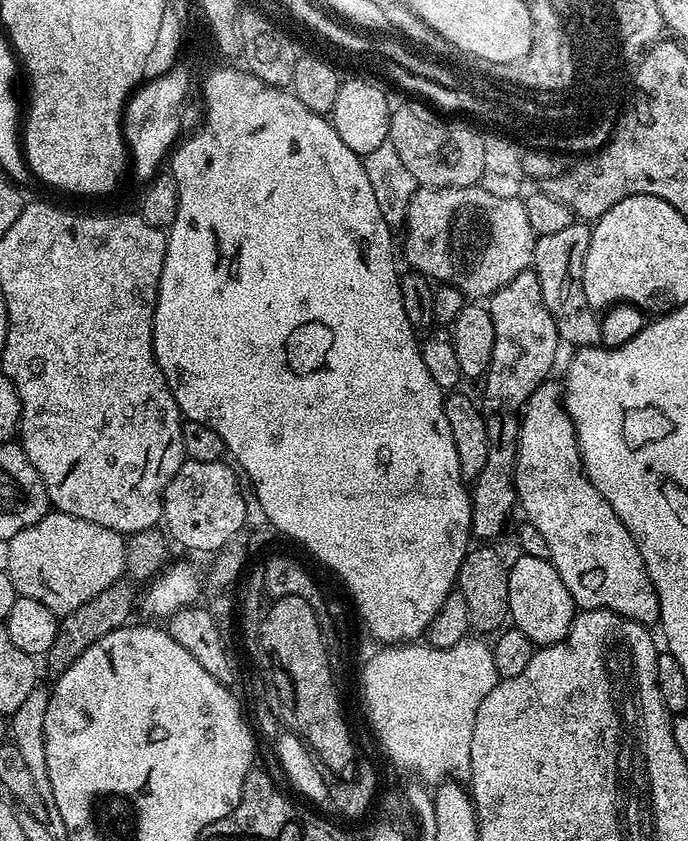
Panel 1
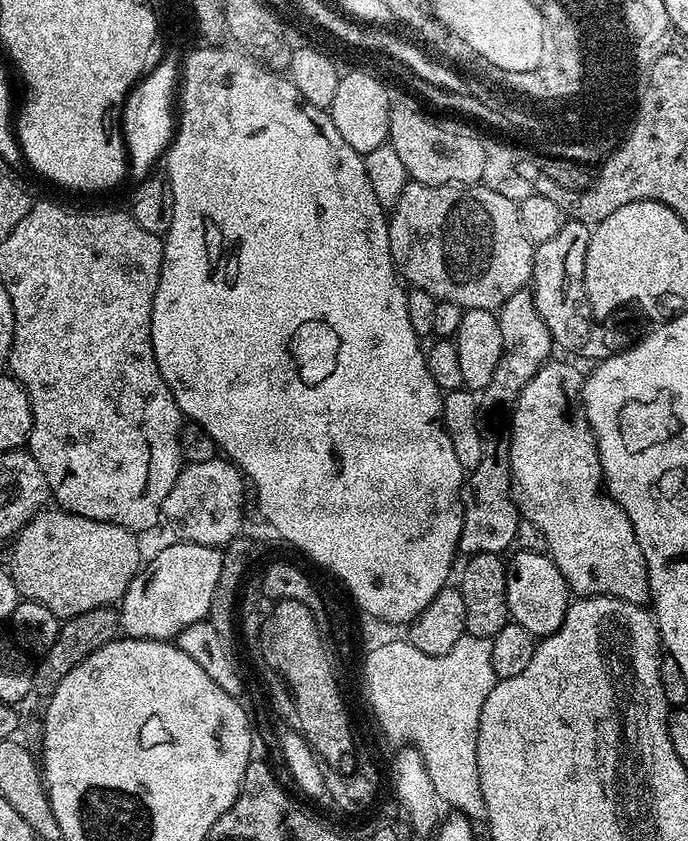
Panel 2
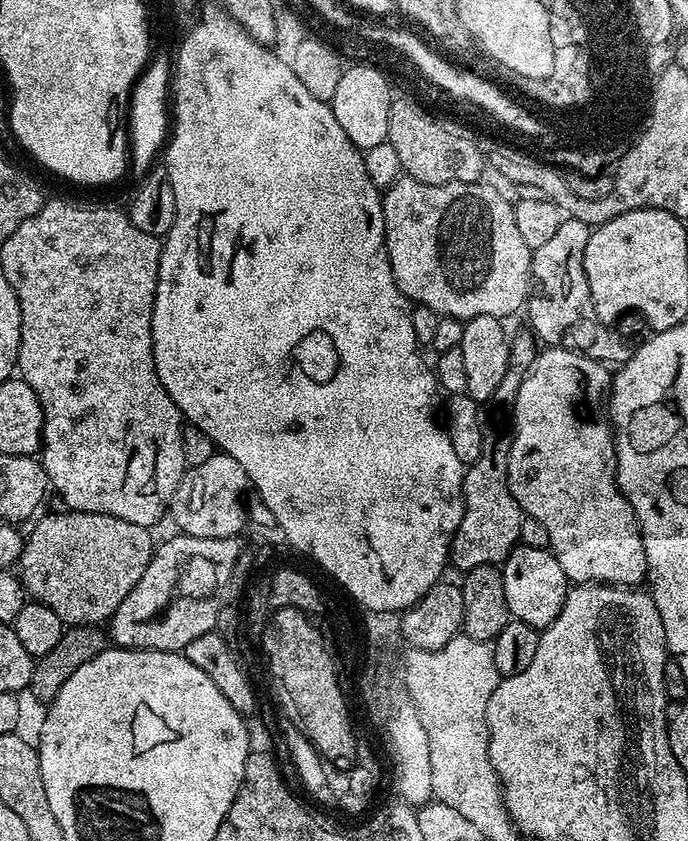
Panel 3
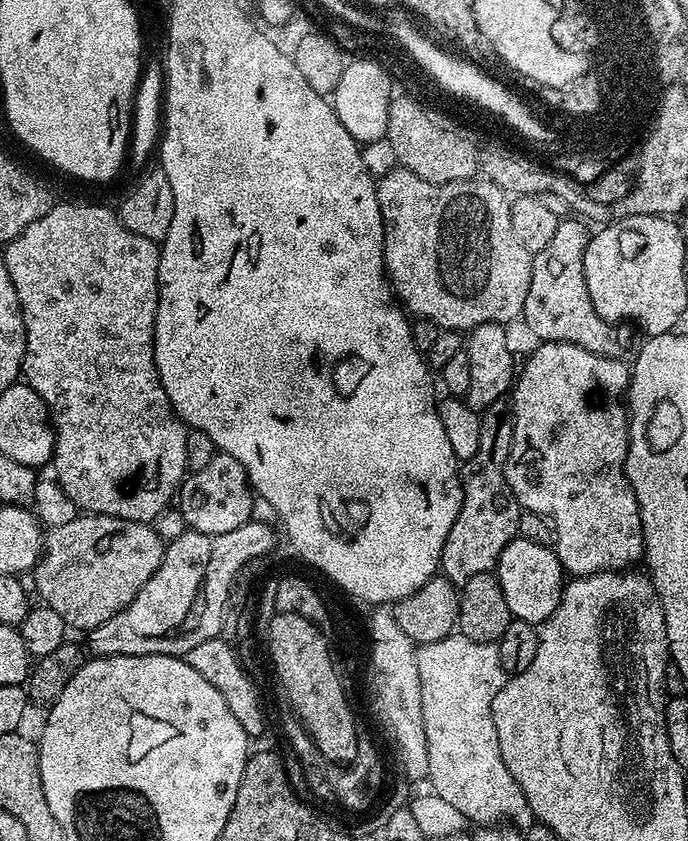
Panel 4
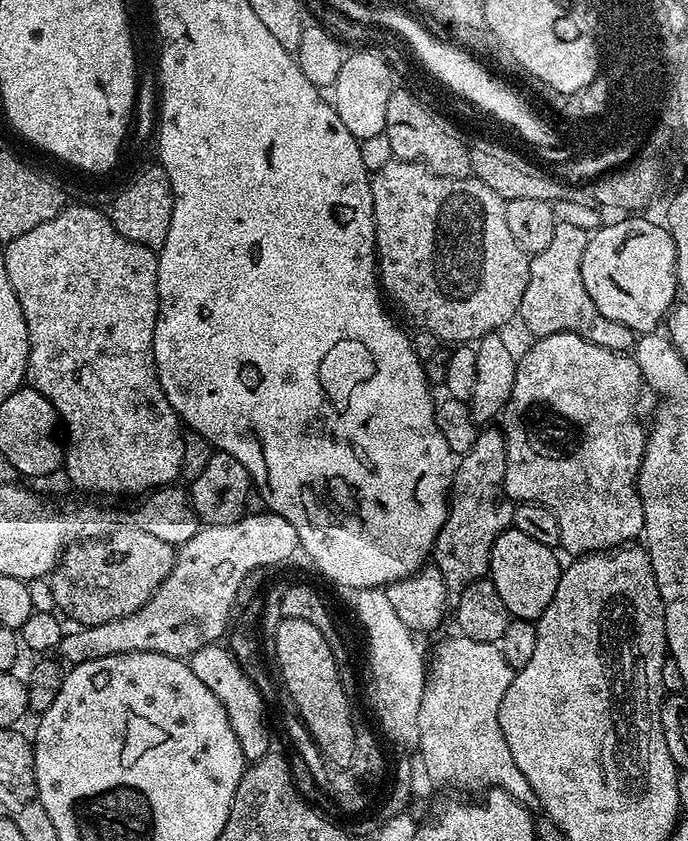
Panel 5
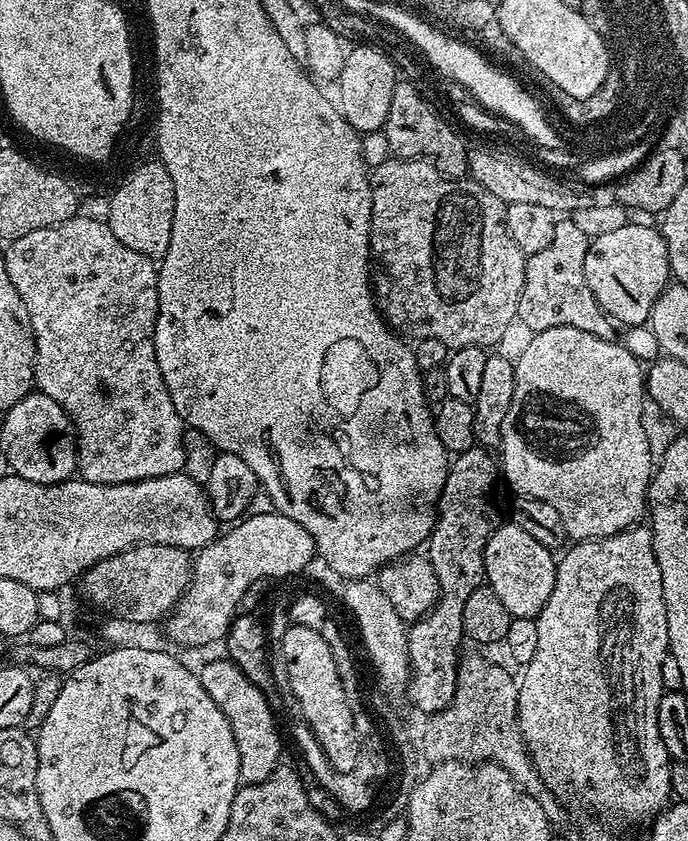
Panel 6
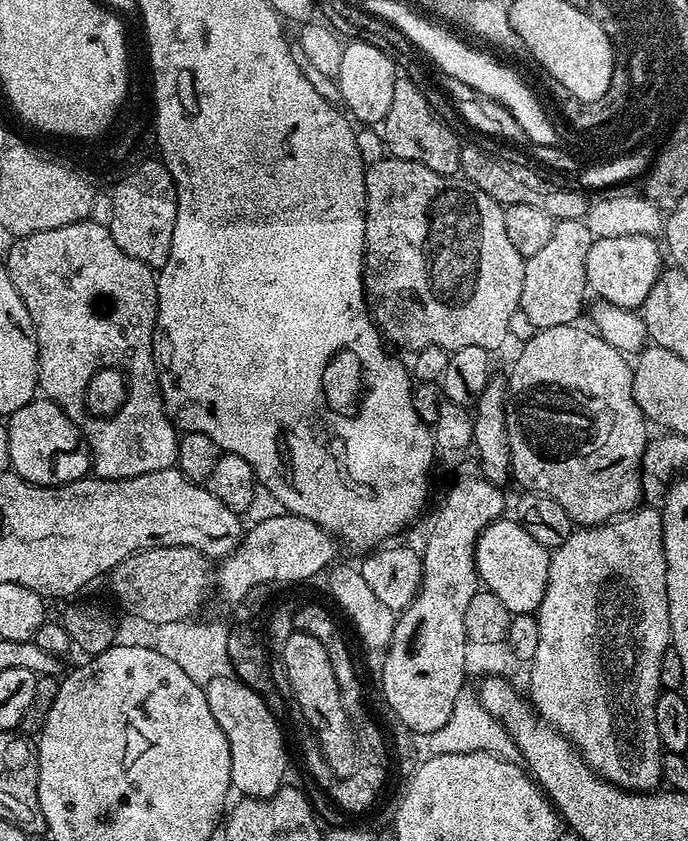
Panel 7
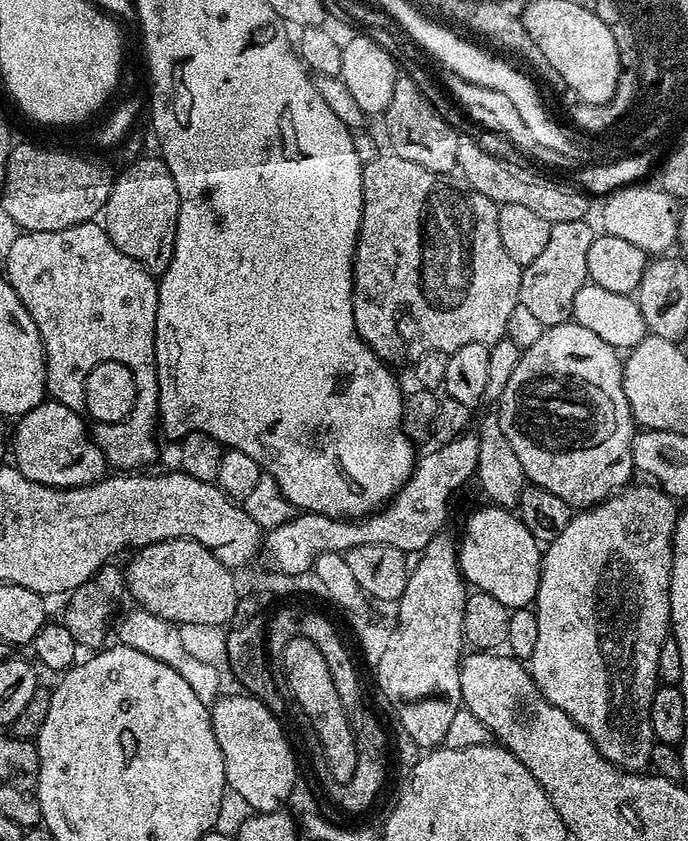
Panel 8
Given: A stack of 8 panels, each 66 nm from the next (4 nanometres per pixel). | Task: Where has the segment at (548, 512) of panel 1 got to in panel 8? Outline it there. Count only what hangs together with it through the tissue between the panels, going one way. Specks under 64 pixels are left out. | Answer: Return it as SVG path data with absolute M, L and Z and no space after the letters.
M575 322L544 328L541 336L520 353L508 385L498 401L500 425L522 462L529 485L558 494L573 510L594 508L617 490L629 487L634 476L632 439L638 425L624 393L624 365L617 349L610 347L594 330Z

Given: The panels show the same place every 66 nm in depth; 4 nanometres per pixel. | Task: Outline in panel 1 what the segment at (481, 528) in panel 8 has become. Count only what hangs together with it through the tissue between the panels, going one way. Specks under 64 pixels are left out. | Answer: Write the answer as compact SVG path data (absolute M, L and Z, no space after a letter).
M523 554L517 557L516 561L508 564L508 615L511 623L522 630L533 645L547 646L562 642L568 637L578 611L570 590L566 590L566 582L562 582L551 560Z

